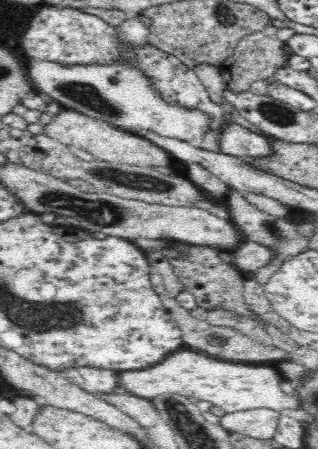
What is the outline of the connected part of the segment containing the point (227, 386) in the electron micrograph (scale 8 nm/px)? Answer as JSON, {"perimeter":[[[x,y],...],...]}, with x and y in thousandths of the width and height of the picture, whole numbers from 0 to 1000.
{"perimeter":[[[557,782],[519,804],[450,822],[450,826],[387,826],[374,831],[374,857],[406,875],[456,889],[481,889],[506,875],[563,875],[582,884],[619,884],[626,893],[657,893],[695,906],[711,922],[792,911],[937,911],[937,882],[896,880],[884,871],[884,831],[858,817],[796,817],[758,808],[682,804],[607,782]]]}

